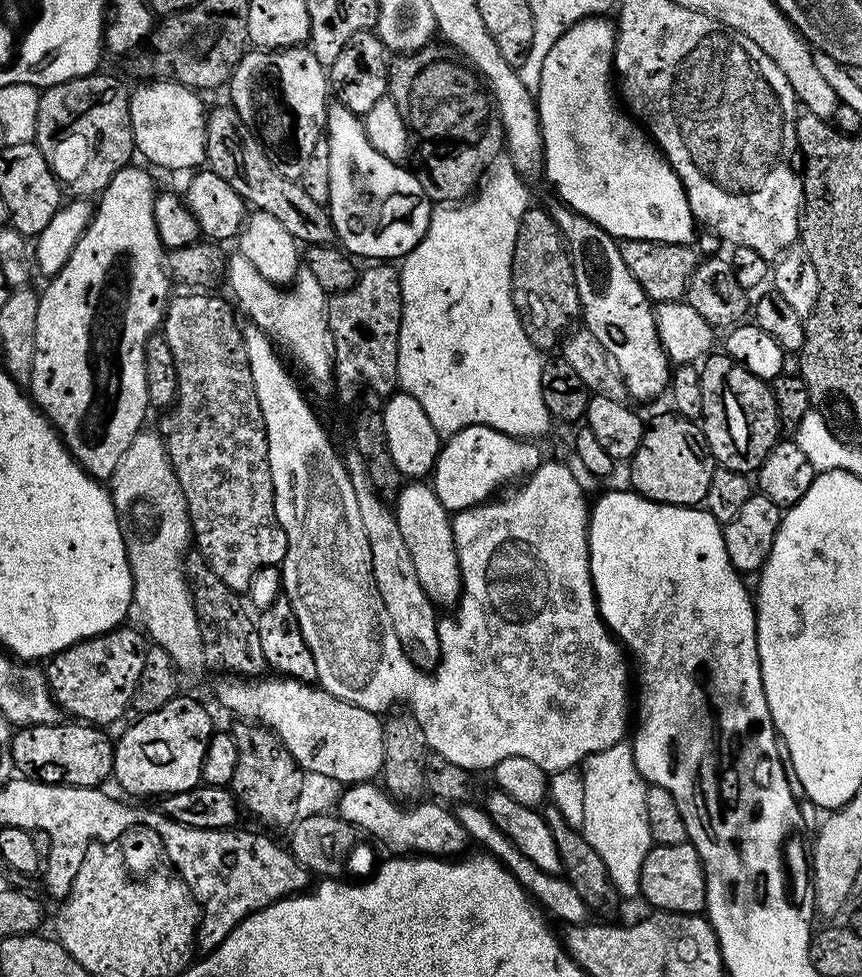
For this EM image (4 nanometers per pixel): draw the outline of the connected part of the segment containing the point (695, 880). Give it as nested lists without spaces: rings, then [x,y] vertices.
[[[690,842],[678,846],[656,844],[649,848],[642,862],[640,896],[646,903],[652,904],[648,906],[662,912],[703,913],[708,902],[706,878],[704,877],[704,864],[694,845]]]

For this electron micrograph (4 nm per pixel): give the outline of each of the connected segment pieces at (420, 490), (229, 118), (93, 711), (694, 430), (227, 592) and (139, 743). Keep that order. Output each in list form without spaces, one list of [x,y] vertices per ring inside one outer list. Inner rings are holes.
[[[408,482],[400,489],[394,501],[394,511],[398,530],[406,541],[406,550],[410,550],[410,558],[414,561],[414,571],[418,573],[418,582],[422,582],[422,590],[432,599],[433,604],[443,606],[455,605],[460,599],[460,559],[456,553],[456,543],[452,533],[452,516],[439,501],[433,485],[428,482]]]
[[[225,106],[225,108],[216,108],[213,112],[211,109],[207,117],[208,155],[206,160],[210,165],[210,171],[226,178],[230,186],[239,188],[241,196],[255,211],[265,212],[271,214],[273,218],[278,218],[278,222],[282,222],[284,229],[290,230],[292,237],[301,245],[331,245],[336,240],[332,216],[327,207],[314,202],[314,198],[306,194],[306,190],[299,182],[278,174],[266,150],[260,145],[260,141],[249,133],[246,122],[242,122],[235,108]]]
[[[128,627],[111,628],[101,636],[62,650],[47,661],[48,689],[57,705],[67,715],[68,712],[72,715],[69,717],[97,726],[109,726],[124,711],[129,711],[150,644],[139,627]]]
[[[675,410],[667,411],[660,412],[653,420],[647,421],[642,434],[642,446],[638,446],[638,450],[630,461],[630,467],[632,467],[631,487],[655,504],[703,505],[706,490],[710,490],[710,478],[716,473],[718,465],[708,449],[703,427],[697,421],[679,416]]]
[[[189,551],[184,574],[188,577],[188,588],[192,592],[194,610],[198,614],[198,626],[202,630],[205,665],[213,668],[216,674],[259,677],[263,673],[260,671],[268,668],[268,663],[262,654],[262,645],[258,642],[258,630],[253,617],[248,617],[249,609],[245,601],[234,590],[230,590],[230,586],[226,586],[226,582],[222,582],[218,574],[214,574],[199,551]]]
[[[178,694],[166,706],[162,706],[153,712],[145,712],[124,733],[115,737],[114,766],[112,776],[120,783],[124,792],[132,796],[156,796],[163,798],[171,792],[181,792],[197,787],[201,783],[200,771],[202,770],[202,758],[206,754],[206,746],[210,742],[214,725],[212,716],[196,700],[184,694]]]

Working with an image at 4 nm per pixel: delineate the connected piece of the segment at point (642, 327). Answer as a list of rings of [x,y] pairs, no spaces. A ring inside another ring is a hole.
[[[567,206],[553,207],[551,213],[564,235],[574,266],[583,327],[589,328],[594,338],[602,342],[624,379],[625,393],[633,396],[633,401],[652,400],[663,392],[665,395],[670,388],[670,361],[656,333],[654,304],[642,286],[638,286],[638,278],[630,274],[626,262],[622,262],[616,237]]]

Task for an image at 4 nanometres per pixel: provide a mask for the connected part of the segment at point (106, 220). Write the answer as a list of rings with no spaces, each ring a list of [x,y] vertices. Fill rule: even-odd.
[[[129,166],[118,170],[118,174],[114,174],[114,178],[99,197],[101,200],[100,202],[98,200],[95,205],[92,221],[90,221],[88,229],[78,238],[69,260],[58,270],[56,276],[47,281],[48,285],[45,286],[44,292],[39,293],[38,326],[34,330],[34,366],[30,381],[30,389],[32,388],[30,399],[39,408],[40,413],[47,418],[49,424],[55,428],[69,454],[79,462],[81,468],[89,476],[94,476],[101,482],[111,478],[114,474],[114,466],[118,466],[118,462],[122,459],[122,454],[126,454],[130,442],[134,442],[134,438],[145,427],[144,415],[150,412],[146,386],[146,344],[150,336],[163,325],[164,312],[168,308],[170,299],[170,291],[168,292],[170,273],[166,267],[166,250],[162,246],[162,242],[158,238],[158,230],[154,226],[154,202],[158,185],[152,181],[151,174],[147,172],[149,169],[144,168]]]

